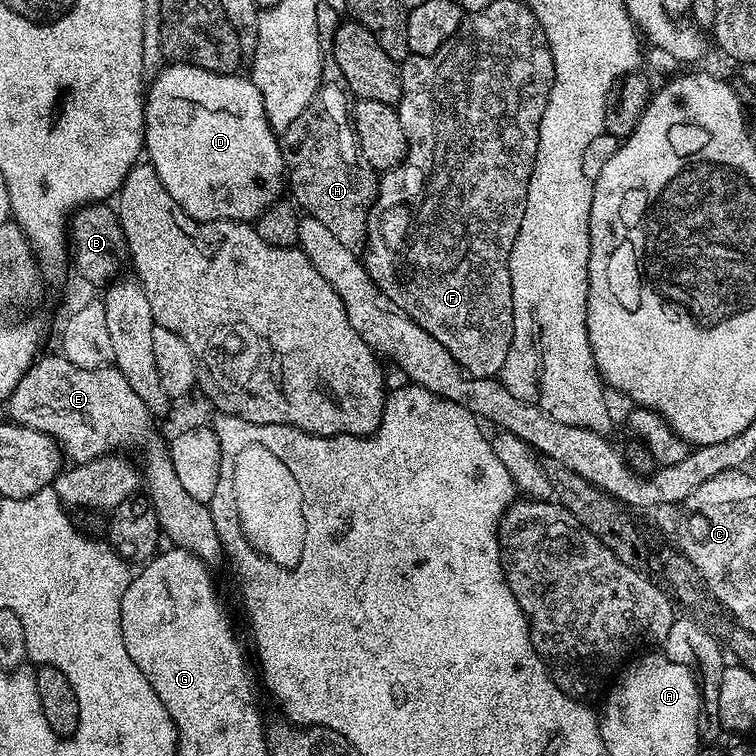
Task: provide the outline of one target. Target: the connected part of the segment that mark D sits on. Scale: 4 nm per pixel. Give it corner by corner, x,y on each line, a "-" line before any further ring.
169,63
161,67
159,71
151,77
146,88
144,97
144,152
147,163
154,166
162,186
166,186
166,194
178,202
180,211
195,220
238,220
241,222
255,221
261,216
271,204
281,199
286,188
284,159
280,153
280,141
277,133
272,131
270,122
266,118
266,112
262,106
262,94
258,94
258,86
247,75
229,74
223,76
210,70
202,70
198,66
189,64

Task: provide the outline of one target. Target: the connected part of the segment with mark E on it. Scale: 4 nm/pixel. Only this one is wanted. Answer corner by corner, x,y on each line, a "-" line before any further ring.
41,355
28,367
16,389
8,396
6,401
7,419
13,424
20,424
23,428
38,430
42,434
51,436
60,445
63,455
67,459
69,456
69,461
77,464
84,464
98,456
120,454
128,450
124,448
141,448
144,451
142,480
146,488
148,484
146,492
156,511
161,533
167,539
169,536
172,539
169,541
175,547
192,552
209,566
215,565
215,560
222,556
222,545
218,530
214,526
212,509
208,504
198,502
198,498
187,493
182,487
182,482
178,482
178,474
174,474
171,451
166,447
165,441
163,444
156,437
156,432
152,429
153,413
149,412
148,407
142,402
142,398
138,398
138,394
134,394
130,382
126,382
126,378
122,378
122,374
114,366
86,370
74,366
70,361
64,359
63,355
55,355

